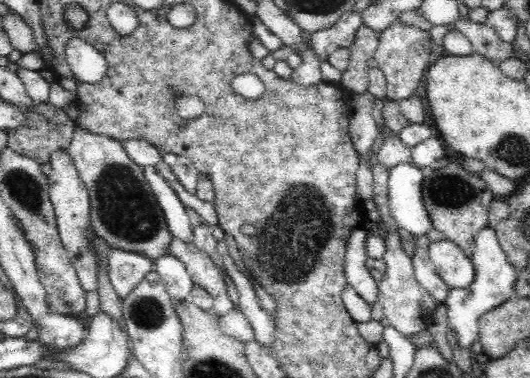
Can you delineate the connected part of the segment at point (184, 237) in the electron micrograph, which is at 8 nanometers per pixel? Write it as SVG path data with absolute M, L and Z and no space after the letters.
M144 166L143 173L165 215L172 236L184 242L193 242L193 228L190 225L188 212L177 193L168 184L168 181L160 176L154 166Z

